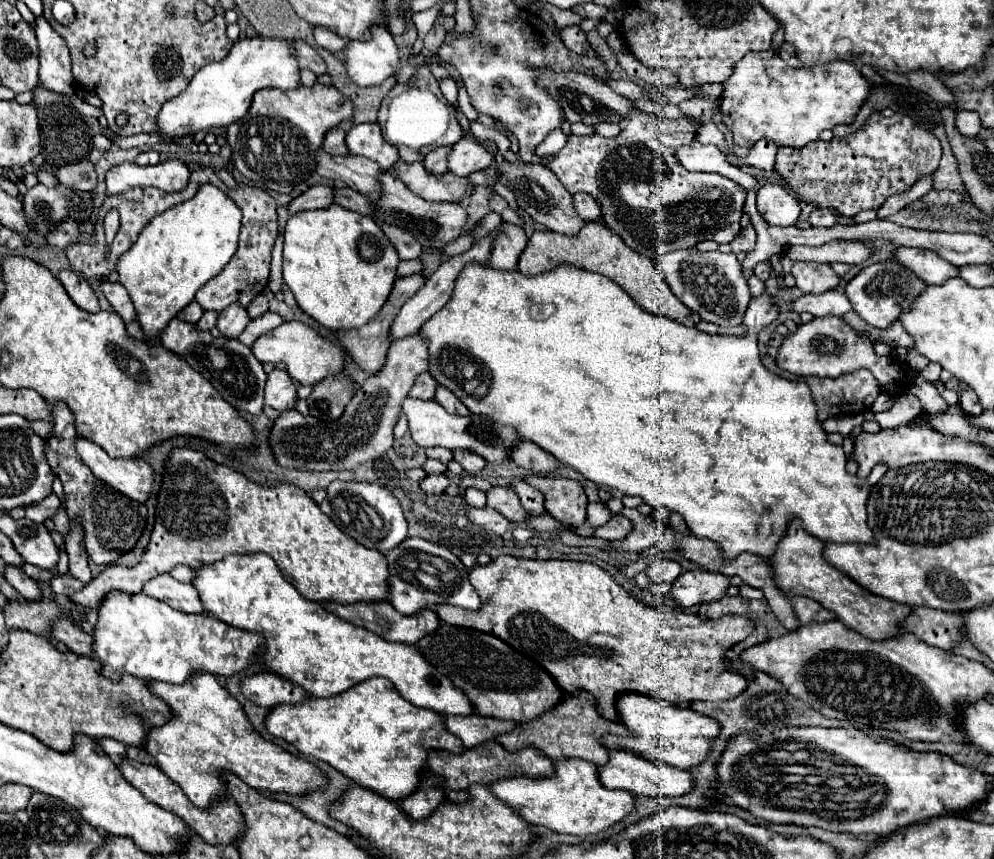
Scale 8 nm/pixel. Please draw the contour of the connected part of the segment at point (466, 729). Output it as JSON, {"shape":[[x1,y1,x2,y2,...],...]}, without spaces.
{"shape":[[479,714,473,716,445,716,445,724,449,732,459,736,465,744,465,748,475,748,487,740,495,740,499,732,511,732,515,728,515,722,511,720,495,720,495,718,483,718]]}

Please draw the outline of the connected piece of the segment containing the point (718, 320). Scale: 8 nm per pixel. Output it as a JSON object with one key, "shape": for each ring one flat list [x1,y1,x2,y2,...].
{"shape":[[675,250,667,252,657,270,663,274,673,294,693,312,697,312,703,320,713,322,721,328,739,326,743,322,745,310,749,306,751,294,749,284,743,276,743,268,735,254,723,252,699,252,699,250]]}

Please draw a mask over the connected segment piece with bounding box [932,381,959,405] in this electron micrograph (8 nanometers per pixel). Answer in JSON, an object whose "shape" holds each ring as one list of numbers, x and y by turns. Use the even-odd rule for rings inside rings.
{"shape":[[935,381,932,384,938,389,939,394,941,394,947,404,954,405,959,403,959,394,957,392,945,388,945,384,940,381]]}

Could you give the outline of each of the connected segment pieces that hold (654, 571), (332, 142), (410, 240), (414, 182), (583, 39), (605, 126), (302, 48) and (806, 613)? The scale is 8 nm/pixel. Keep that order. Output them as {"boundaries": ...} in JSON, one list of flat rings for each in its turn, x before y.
{"boundaries":[[[655,560,647,568,647,576,651,578,651,582,675,582,681,572,681,564,673,560]],[[333,128,331,132,327,132,325,142,323,142,323,150,331,156,347,156,347,144,345,144,345,130,343,128]],[[385,224,381,228,387,234,387,238,391,240,391,244,395,246,395,250,399,252,401,260,415,260,421,256,423,246,409,232,403,232,403,228,393,228,389,224]],[[397,160,393,170,395,176,405,182,405,186,413,194,421,196,427,202,461,202,465,196,473,194,473,186,469,184,467,176,455,176,453,172,433,176,421,162,407,164,403,160]],[[565,26,565,28,561,28,561,40,565,42,565,46,569,50,573,50,577,54,587,52,587,48,589,48,587,36,585,36,585,32,579,26]],[[602,122,601,124,596,125,595,132,603,137,615,137,620,132,620,126,615,123,609,123,609,122]],[[295,40,295,52,297,52,301,68,307,68,307,70,315,72,317,76,327,74,327,64,323,64,323,58,311,46,307,46,303,40]],[[789,594,789,596,791,596,791,602,793,602,793,606,795,606,795,614,799,616,801,626,811,624,811,622,837,620,837,616,835,616,831,610,823,608,819,602,815,602,815,600,811,600,811,598,805,598,805,596,793,596,793,594]]]}

